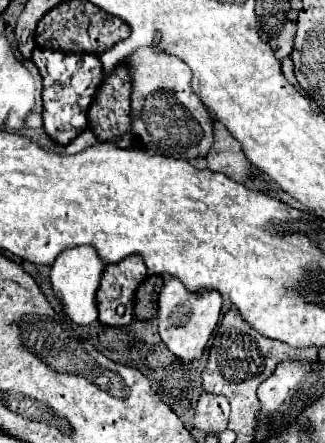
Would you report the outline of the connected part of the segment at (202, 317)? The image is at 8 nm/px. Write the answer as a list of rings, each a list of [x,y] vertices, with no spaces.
[[[178,278],[168,280],[158,300],[158,326],[160,326],[160,336],[164,344],[180,360],[190,362],[200,358],[212,330],[220,320],[220,310],[222,310],[222,296],[216,290],[190,292]]]

